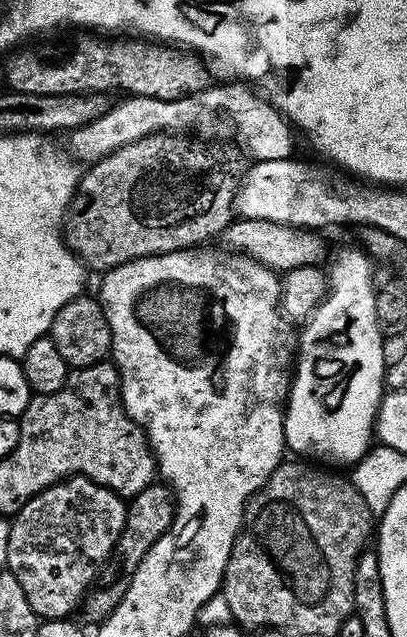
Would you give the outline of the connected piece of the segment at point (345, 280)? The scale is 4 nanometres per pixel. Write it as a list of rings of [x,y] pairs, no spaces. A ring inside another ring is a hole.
[[[361,248],[342,250],[326,269],[326,295],[308,314],[303,322],[304,330],[298,333],[294,376],[284,414],[284,444],[291,452],[293,449],[301,453],[296,454],[301,458],[311,459],[315,453],[324,453],[337,457],[341,463],[355,463],[364,458],[373,444],[376,413],[386,392],[386,337],[376,319],[377,286],[372,285],[372,266],[373,262]]]

